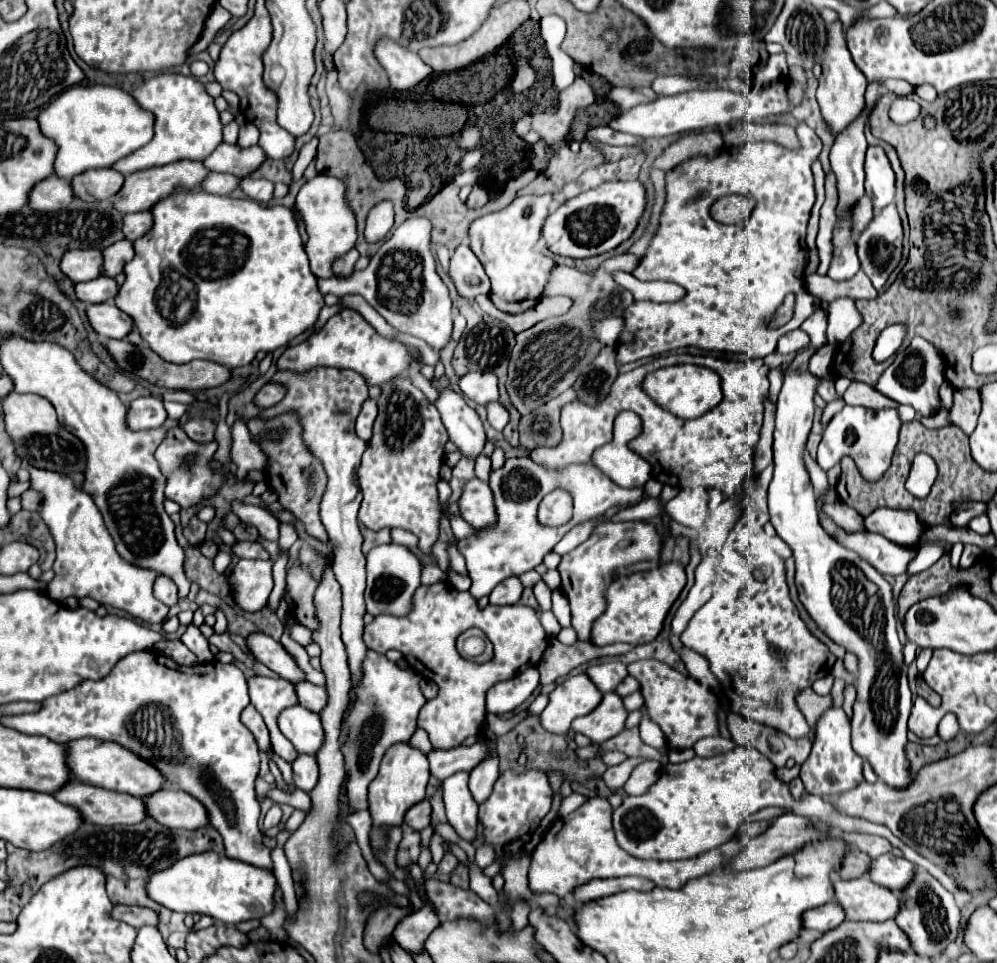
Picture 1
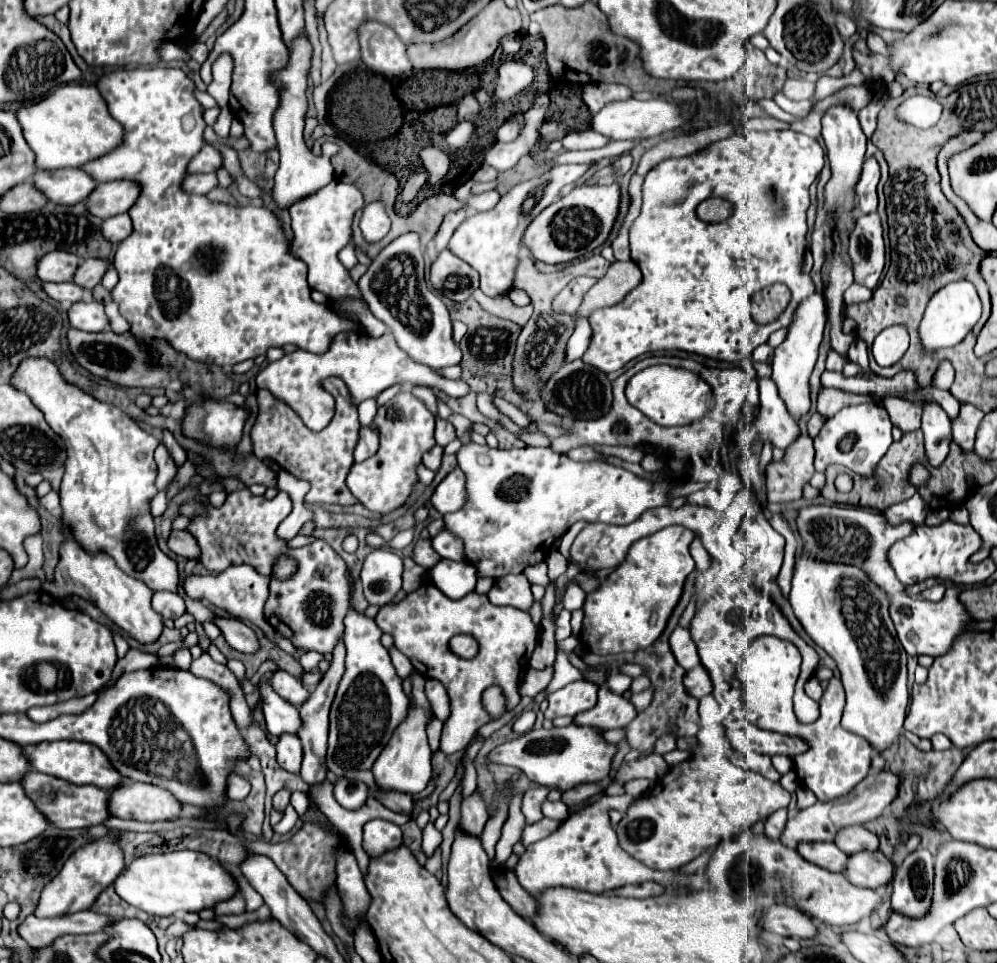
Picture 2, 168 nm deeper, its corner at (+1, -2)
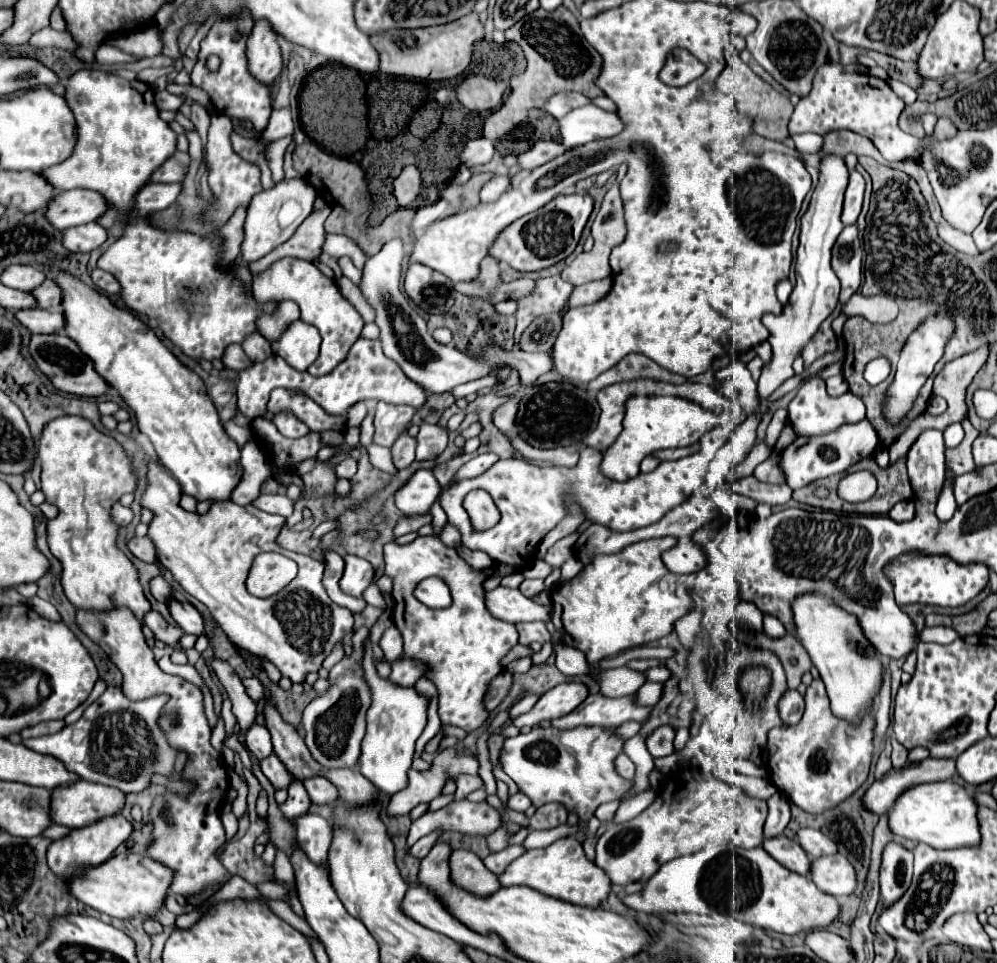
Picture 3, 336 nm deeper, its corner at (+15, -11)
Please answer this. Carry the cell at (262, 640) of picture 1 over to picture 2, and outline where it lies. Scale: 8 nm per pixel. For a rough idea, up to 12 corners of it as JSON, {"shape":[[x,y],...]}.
{"shape":[[215,616],[231,648],[249,654],[259,648],[255,632],[247,624]]}

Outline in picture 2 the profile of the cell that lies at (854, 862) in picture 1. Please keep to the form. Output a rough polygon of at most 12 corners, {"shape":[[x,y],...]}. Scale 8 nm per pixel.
{"shape":[[833,842],[801,844],[811,864],[843,872],[847,854]]}

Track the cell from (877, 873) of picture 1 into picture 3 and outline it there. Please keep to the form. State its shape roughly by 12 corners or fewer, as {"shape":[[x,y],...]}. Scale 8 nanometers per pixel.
{"shape":[[839,853],[813,861],[811,877],[835,897],[857,887],[855,867]]}

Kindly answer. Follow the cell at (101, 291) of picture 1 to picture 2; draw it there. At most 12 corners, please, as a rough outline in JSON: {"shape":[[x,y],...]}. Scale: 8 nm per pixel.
{"shape":[[45,282],[43,292],[65,304],[79,302],[83,290],[73,282]]}

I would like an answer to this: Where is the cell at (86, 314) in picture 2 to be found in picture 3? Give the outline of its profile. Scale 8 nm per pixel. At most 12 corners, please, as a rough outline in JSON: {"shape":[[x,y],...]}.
{"shape":[[21,309],[31,333],[67,333],[63,311]]}

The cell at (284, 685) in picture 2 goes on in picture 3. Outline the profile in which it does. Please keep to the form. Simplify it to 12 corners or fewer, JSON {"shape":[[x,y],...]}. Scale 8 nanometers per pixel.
{"shape":[[257,677],[243,679],[253,701],[265,699],[265,687]]}

